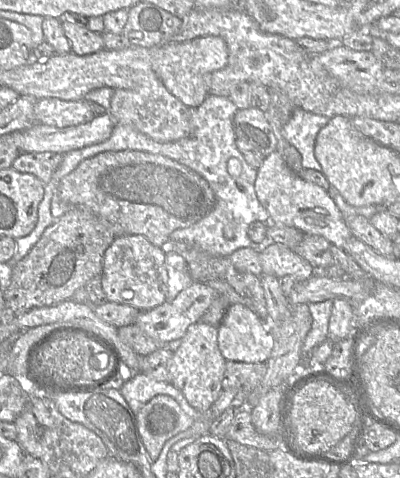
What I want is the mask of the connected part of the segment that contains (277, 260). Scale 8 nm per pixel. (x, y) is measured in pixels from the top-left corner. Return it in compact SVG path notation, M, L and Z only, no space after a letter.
M273 243L260 252L262 273L281 278L292 276L296 282L304 282L314 273L314 267L292 249Z

